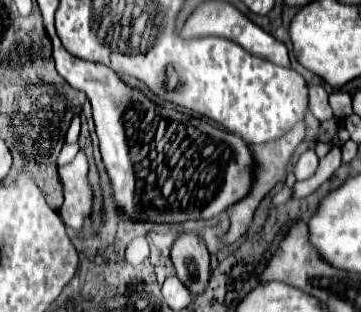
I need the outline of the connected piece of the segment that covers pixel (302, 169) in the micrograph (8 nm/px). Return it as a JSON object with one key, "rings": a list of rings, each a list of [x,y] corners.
{"rings":[[[308,148],[306,152],[300,154],[300,160],[296,164],[296,176],[298,176],[298,180],[306,180],[308,176],[312,176],[314,170],[316,170],[316,166],[318,166],[318,156],[314,154],[312,148]]]}

